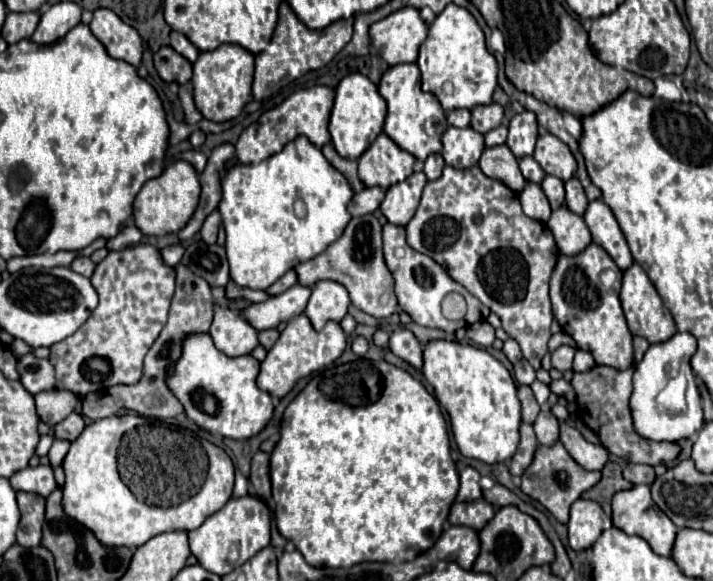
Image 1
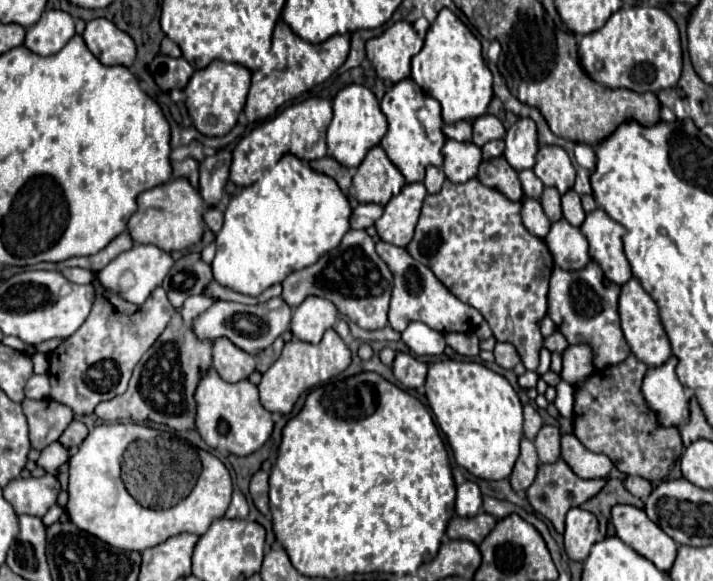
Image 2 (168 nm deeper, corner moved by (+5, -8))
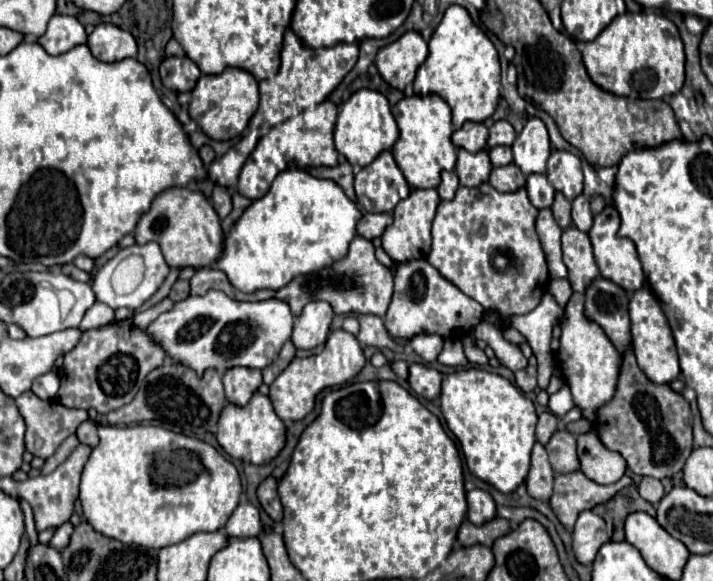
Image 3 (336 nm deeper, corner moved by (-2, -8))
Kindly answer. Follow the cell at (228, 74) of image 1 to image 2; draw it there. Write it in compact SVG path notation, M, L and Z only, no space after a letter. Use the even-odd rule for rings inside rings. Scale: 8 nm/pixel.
M215 60L207 68L197 70L185 88L187 94L185 106L189 110L193 126L205 136L225 136L237 124L237 116L245 106L249 86L251 72L241 64Z

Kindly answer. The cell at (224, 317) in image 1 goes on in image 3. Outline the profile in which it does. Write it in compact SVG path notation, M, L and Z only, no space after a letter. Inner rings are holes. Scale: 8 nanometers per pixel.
M234 366L224 372L222 380L224 380L224 390L226 390L226 400L238 406L244 406L262 384L262 372L256 368Z

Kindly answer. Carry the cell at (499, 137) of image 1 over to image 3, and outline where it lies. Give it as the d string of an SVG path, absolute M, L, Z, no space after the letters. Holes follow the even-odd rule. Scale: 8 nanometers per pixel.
M496 146L488 150L488 156L494 166L506 166L512 162L512 148L510 146Z

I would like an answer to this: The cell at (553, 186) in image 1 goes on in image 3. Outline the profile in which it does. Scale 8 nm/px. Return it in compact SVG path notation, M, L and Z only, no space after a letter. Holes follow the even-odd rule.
M556 192L554 204L552 204L552 212L554 212L554 218L560 224L560 228L568 228L572 224L572 218L570 218L570 202L564 198L564 194Z

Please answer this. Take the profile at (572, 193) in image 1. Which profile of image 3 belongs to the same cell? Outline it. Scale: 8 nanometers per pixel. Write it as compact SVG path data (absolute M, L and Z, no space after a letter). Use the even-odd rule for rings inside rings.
M580 194L572 200L572 222L578 230L588 232L592 226L592 212L590 212L590 198L586 194Z

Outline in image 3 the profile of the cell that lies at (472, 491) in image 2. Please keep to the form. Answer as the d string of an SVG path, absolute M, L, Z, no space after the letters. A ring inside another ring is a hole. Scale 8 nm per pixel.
M472 490L468 492L468 520L476 524L488 522L488 518L496 516L496 504L486 490Z

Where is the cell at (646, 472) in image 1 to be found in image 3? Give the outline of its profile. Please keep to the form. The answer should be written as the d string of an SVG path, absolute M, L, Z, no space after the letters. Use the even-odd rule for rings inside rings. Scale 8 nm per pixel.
M642 478L642 482L638 484L638 492L650 504L656 504L664 496L664 488L656 478Z

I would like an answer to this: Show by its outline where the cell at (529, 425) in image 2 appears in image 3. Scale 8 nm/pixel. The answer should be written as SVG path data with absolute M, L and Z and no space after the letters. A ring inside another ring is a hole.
M542 412L538 416L538 424L536 424L536 440L540 444L546 444L550 440L550 436L556 432L558 428L558 418L552 412Z

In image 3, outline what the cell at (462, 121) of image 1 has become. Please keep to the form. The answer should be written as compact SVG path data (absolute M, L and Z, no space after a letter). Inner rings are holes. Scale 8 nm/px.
M466 122L460 130L452 134L452 142L456 148L464 148L468 152L478 152L486 148L488 130L480 122Z

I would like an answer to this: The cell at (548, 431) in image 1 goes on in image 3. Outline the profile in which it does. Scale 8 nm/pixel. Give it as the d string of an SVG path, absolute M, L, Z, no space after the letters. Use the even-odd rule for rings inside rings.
M568 430L554 432L550 442L546 444L546 452L550 456L550 464L556 474L568 474L580 468L576 456L576 438Z

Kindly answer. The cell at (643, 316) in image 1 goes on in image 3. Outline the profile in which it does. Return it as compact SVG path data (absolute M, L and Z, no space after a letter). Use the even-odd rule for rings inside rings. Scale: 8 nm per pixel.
M640 288L632 294L630 304L628 304L630 320L632 320L632 346L634 354L638 360L638 366L644 370L648 378L656 384L668 384L672 378L680 376L680 366L678 366L678 354L676 354L676 344L672 338L672 330L668 326L668 320L660 308L660 300L650 288Z

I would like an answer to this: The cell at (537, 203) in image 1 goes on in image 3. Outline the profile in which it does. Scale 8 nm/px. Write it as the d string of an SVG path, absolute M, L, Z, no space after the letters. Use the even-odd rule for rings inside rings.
M542 208L538 212L536 232L540 236L542 248L544 248L546 258L548 258L550 278L564 278L568 270L566 270L564 262L562 262L562 250L560 250L560 234L562 234L562 228L552 218L552 210L550 208Z

